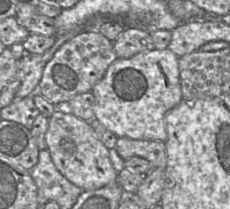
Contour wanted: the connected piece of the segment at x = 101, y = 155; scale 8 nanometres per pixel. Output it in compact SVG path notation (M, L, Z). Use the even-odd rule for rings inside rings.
M61 111L54 112L48 120L49 126L45 135L47 149L49 150L55 167L67 180L81 188L83 191L96 190L118 181L117 163L121 162L114 157L114 150L106 148L98 139L89 122L77 118L72 113Z

